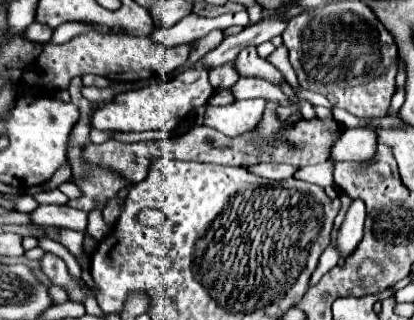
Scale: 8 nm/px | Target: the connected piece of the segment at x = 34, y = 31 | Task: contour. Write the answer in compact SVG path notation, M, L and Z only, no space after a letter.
M32 23L30 27L28 27L28 37L32 39L32 41L48 41L50 37L52 37L52 27L48 27L48 25L44 25L44 23Z

